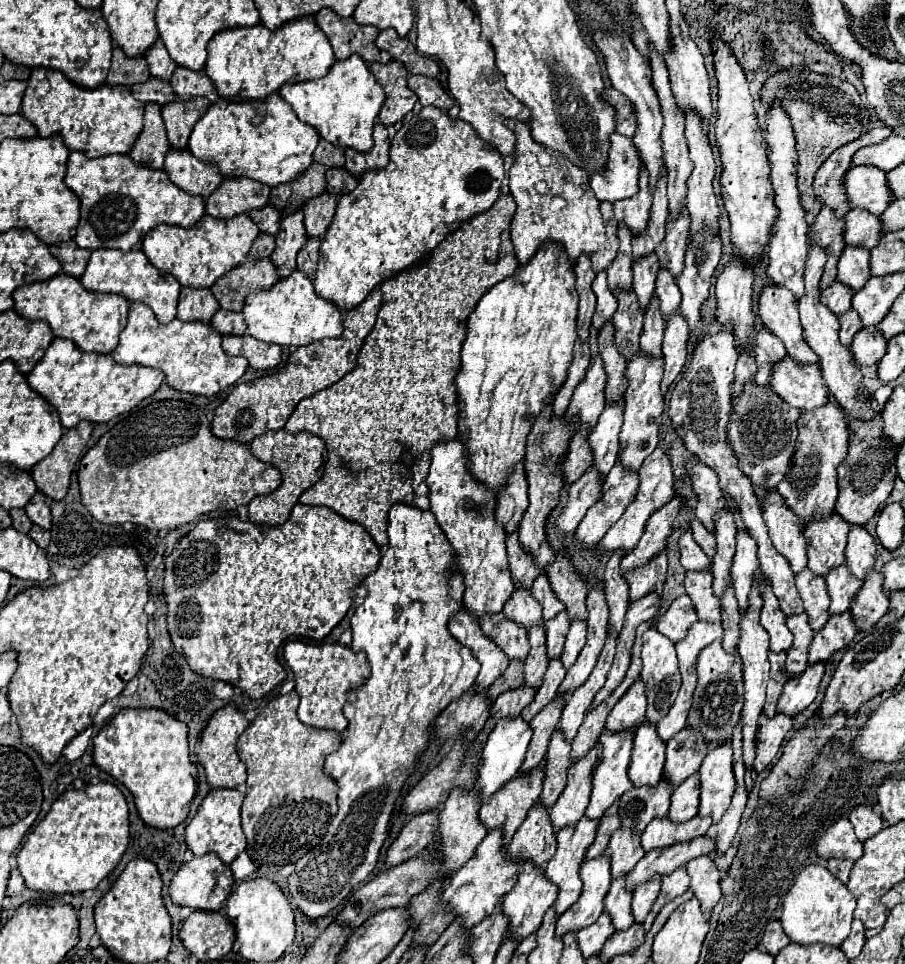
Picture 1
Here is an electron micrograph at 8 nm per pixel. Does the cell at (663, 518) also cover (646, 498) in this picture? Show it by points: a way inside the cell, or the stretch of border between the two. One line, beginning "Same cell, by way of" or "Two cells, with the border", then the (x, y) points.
Two cells, with the border (626, 552), (632, 551), (641, 540), (649, 517), (657, 509), (669, 503), (674, 496)

